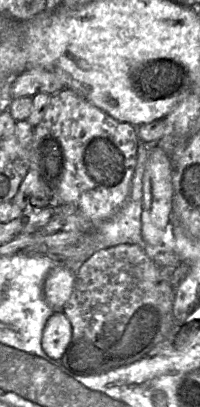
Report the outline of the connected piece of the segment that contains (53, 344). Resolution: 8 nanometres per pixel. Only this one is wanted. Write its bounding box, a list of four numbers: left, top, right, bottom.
[41,311,72,361]

